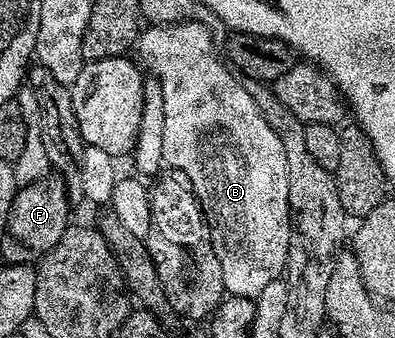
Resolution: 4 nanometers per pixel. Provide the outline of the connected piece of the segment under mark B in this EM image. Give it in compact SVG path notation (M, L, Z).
M179 21L175 25L149 25L142 32L136 46L136 52L141 52L140 60L145 60L144 68L151 71L152 76L159 81L163 89L164 126L162 155L164 164L170 170L187 175L191 187L197 196L197 202L201 204L201 212L205 215L205 224L209 226L209 234L213 240L213 250L219 259L219 267L223 271L223 283L226 294L235 296L257 298L267 287L267 283L278 280L285 272L285 260L289 254L289 176L287 175L287 151L283 151L283 143L279 143L279 135L271 131L267 119L255 107L255 99L247 95L245 81L226 62L219 52L219 45L213 42L210 26L201 25L197 21Z

